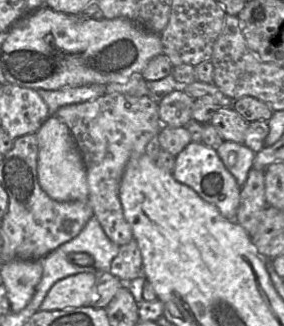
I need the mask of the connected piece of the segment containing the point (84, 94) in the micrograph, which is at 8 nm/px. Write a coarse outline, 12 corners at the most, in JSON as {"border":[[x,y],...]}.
{"border":[[105,85],[36,90],[55,115],[65,105],[95,100]]}

